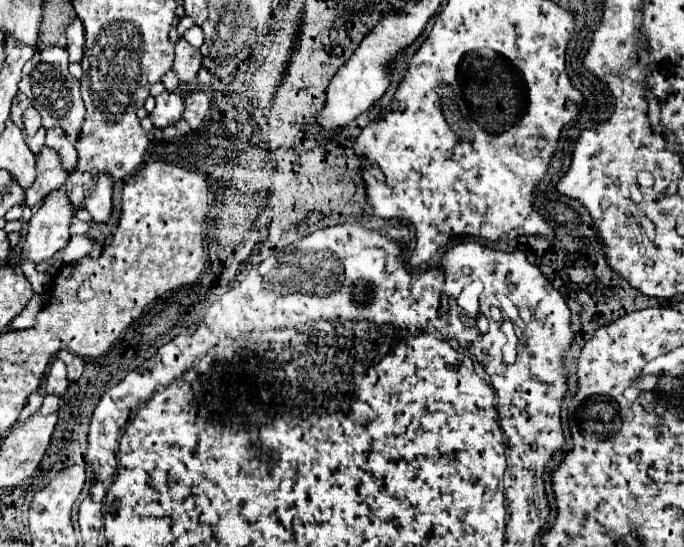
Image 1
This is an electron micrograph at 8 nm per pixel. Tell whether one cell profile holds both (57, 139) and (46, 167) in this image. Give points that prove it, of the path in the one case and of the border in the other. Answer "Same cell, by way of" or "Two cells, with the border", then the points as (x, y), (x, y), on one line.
Two cells, with the border (44, 145), (54, 148), (61, 155), (62, 163), (64, 164), (64, 167), (66, 168), (66, 171), (68, 173)

